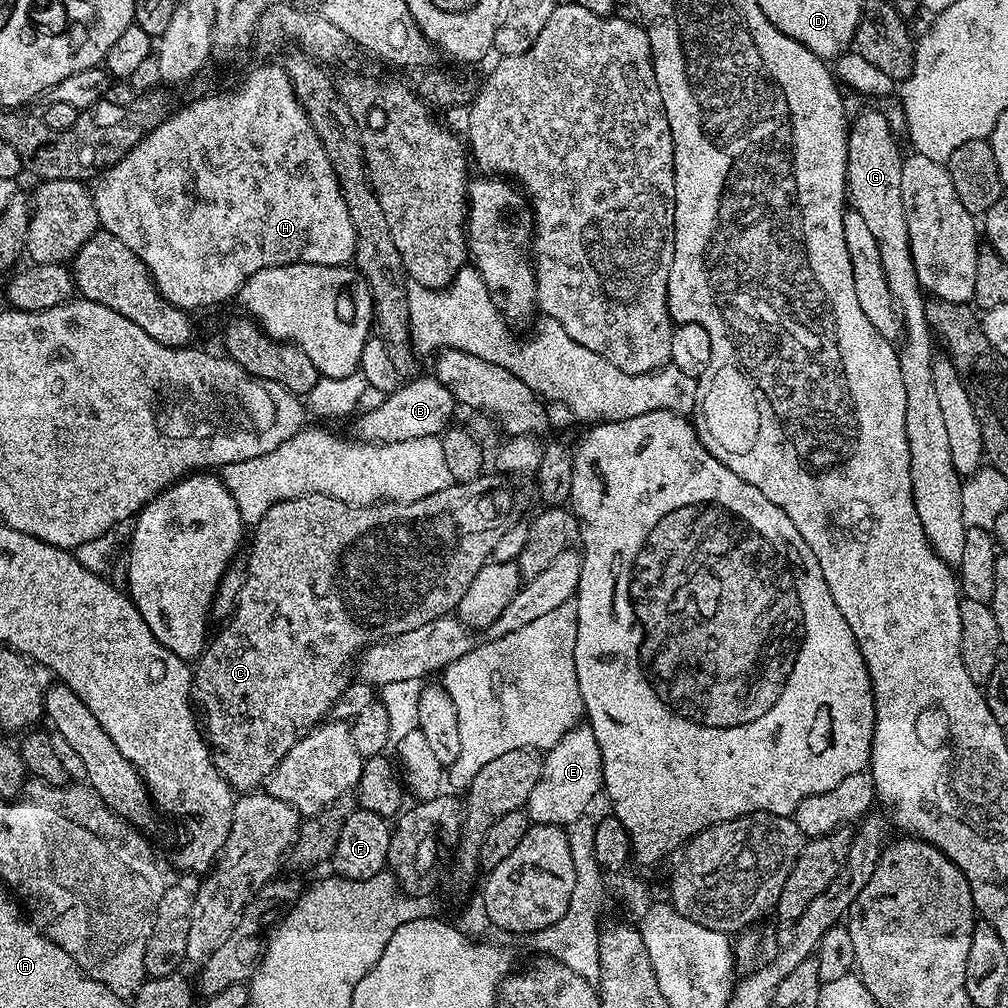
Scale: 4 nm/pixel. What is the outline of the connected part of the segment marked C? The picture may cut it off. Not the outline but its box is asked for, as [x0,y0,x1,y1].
[192,474,529,794]

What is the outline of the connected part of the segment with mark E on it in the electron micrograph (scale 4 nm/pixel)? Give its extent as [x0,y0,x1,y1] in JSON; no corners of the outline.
[526,726,604,827]

